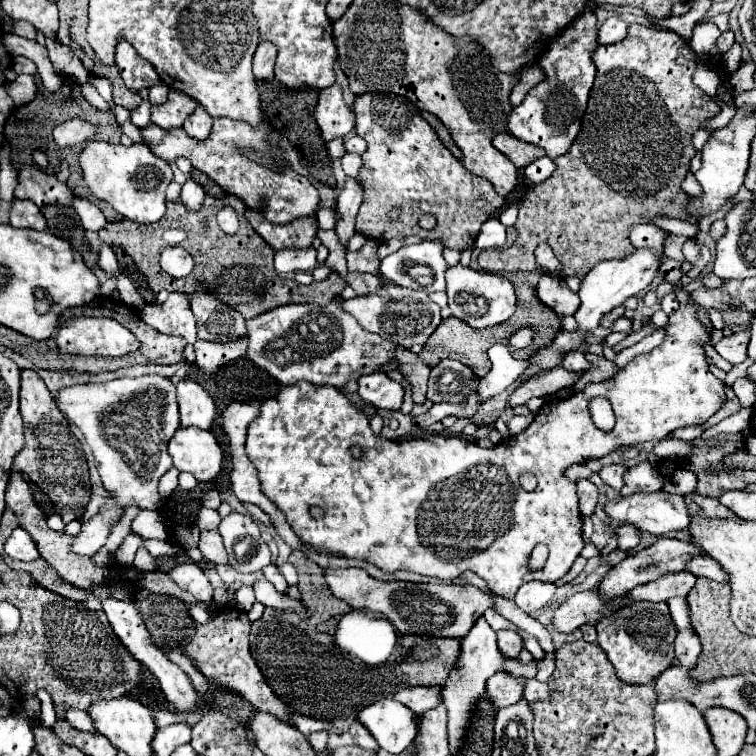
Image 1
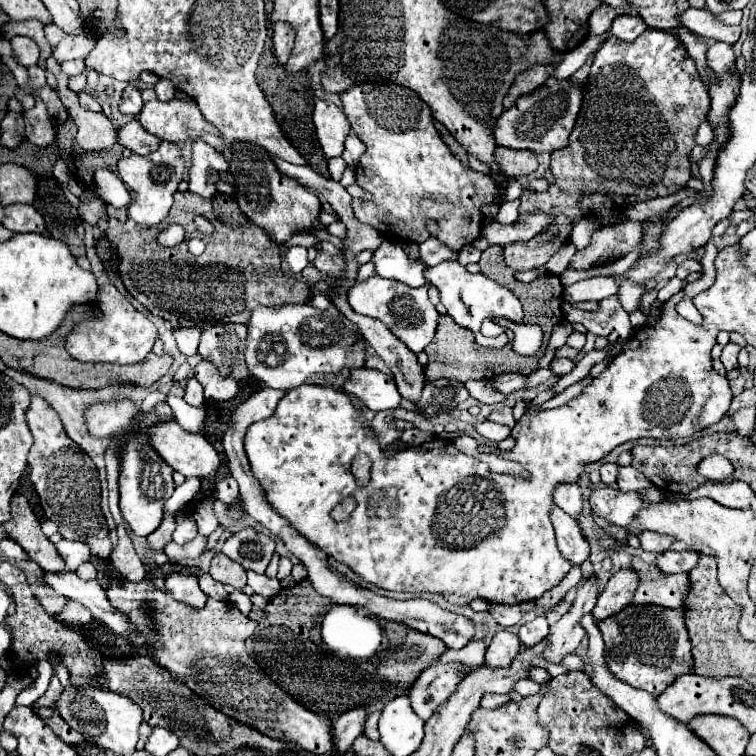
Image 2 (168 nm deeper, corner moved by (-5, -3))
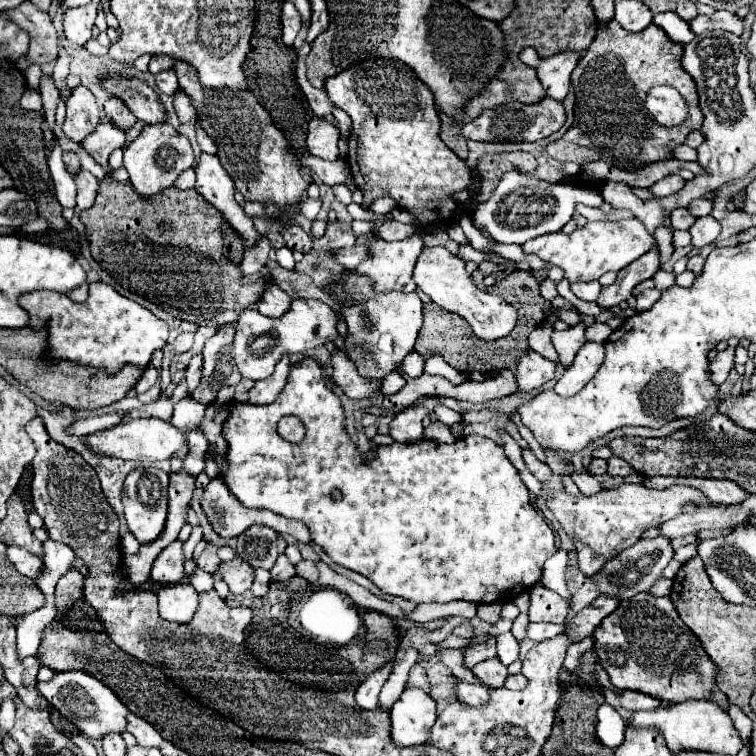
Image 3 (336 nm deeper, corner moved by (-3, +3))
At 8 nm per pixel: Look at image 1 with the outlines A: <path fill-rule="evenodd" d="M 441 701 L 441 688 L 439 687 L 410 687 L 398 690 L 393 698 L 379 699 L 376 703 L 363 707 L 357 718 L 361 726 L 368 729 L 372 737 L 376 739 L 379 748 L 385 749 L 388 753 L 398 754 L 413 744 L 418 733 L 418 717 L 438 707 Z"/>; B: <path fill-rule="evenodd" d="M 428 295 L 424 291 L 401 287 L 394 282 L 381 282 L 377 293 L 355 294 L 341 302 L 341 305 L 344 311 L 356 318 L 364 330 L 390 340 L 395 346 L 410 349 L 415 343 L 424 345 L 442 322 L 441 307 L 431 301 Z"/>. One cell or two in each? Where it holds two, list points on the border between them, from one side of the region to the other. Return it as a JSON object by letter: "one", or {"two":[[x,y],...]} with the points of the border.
{"A":{"two":[[393,698],[402,702],[417,717]]},"B":"one"}

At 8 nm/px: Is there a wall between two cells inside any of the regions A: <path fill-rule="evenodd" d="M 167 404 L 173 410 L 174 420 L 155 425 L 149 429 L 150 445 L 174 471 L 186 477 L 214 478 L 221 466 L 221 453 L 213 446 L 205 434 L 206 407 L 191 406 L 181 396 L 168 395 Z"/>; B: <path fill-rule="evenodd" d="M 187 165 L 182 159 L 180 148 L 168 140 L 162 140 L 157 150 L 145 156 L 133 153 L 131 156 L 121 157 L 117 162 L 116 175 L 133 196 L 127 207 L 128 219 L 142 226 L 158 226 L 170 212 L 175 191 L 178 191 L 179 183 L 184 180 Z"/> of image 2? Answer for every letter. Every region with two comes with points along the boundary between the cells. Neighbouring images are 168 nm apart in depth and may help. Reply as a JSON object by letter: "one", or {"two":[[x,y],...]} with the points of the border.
{"A":{"two":[[174,418],[183,428],[204,433]]},"B":"one"}

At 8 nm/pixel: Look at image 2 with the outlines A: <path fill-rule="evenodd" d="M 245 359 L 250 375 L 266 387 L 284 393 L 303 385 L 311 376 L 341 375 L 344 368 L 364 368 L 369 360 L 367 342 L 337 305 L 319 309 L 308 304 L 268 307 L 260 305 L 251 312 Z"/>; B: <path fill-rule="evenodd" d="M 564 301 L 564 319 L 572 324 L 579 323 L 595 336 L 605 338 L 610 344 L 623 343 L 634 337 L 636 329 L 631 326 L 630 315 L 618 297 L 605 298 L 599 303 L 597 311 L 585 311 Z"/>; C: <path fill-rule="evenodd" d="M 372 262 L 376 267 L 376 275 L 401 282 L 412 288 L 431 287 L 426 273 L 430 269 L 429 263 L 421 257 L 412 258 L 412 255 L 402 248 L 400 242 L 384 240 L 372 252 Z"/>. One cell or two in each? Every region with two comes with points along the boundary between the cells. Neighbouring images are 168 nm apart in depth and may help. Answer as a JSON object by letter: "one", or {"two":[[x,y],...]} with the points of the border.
{"A":"one","B":"one","C":"one"}

